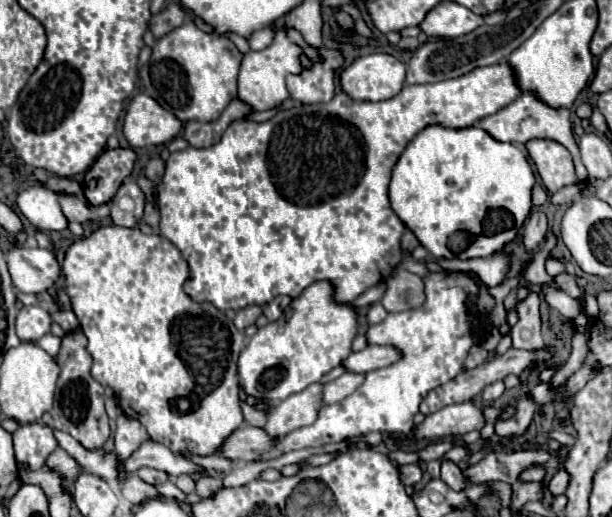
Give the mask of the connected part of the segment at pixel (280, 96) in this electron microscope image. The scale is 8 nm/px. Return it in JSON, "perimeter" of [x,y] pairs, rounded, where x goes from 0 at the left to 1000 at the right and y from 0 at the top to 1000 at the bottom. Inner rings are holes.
{"perimeter":[[[453,58],[443,89],[436,89],[433,97],[423,97],[423,101],[404,101],[397,108],[397,120],[391,132],[391,182],[387,182],[387,190],[394,197],[407,201],[407,209],[417,217],[453,209],[459,197],[466,197],[472,190],[466,151],[472,143],[492,139],[492,132],[495,132],[492,128],[492,104],[495,104],[492,93],[485,93],[485,85],[479,85],[469,74],[469,62]]]}

